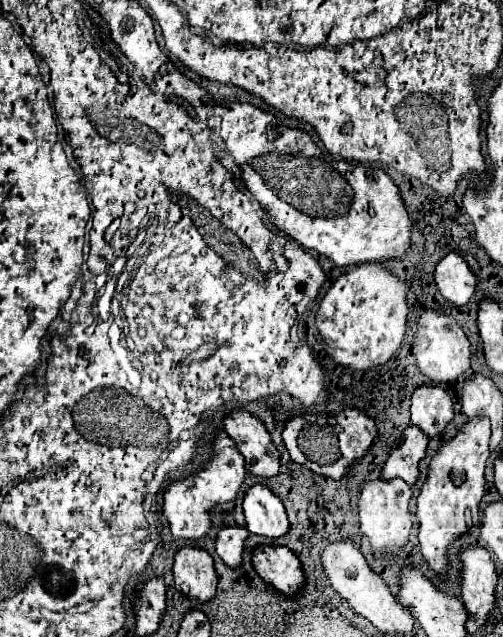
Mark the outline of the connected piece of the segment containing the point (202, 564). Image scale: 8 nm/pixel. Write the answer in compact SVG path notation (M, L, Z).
M181 548L173 564L175 584L181 584L191 600L207 604L217 592L217 572L213 558L203 548Z

